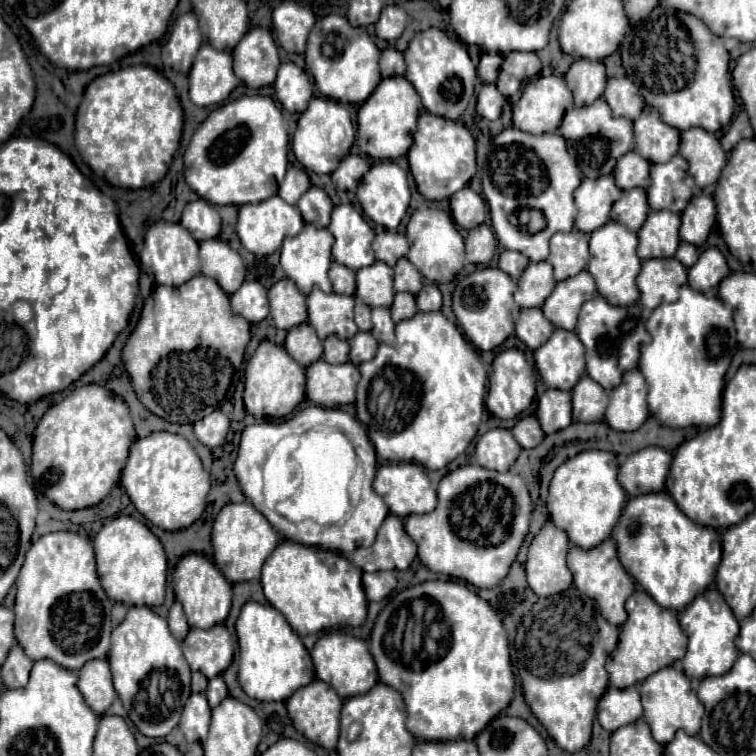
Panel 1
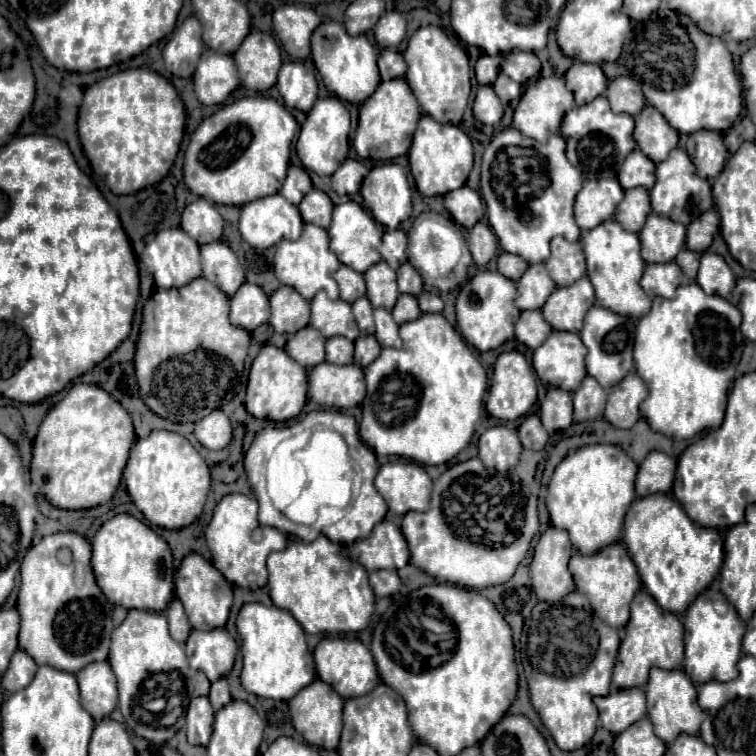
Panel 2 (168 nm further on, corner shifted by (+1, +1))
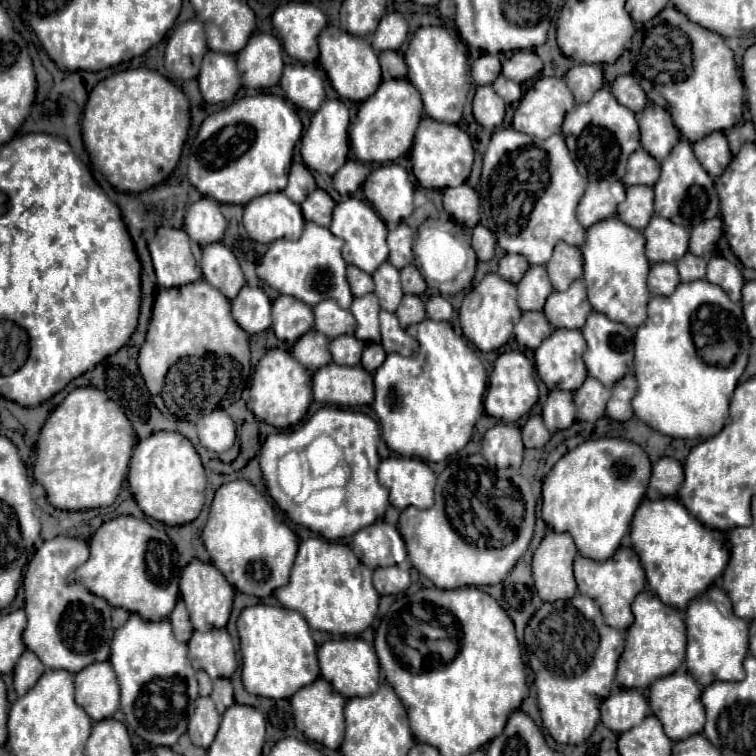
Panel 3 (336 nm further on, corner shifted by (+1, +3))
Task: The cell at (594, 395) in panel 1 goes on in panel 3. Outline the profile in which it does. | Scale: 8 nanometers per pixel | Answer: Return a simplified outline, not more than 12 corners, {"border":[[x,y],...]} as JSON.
{"border":[[586,377],[574,393],[578,419],[604,417],[612,391]]}

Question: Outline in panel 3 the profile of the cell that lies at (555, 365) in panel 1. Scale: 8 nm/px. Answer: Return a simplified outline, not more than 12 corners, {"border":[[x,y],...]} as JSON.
{"border":[[554,331],[536,349],[548,389],[586,379],[582,331]]}

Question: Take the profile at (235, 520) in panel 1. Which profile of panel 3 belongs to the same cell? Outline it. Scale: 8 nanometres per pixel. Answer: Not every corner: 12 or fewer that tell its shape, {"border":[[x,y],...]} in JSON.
{"border":[[244,479],[216,491],[202,541],[238,591],[268,597],[298,551]]}

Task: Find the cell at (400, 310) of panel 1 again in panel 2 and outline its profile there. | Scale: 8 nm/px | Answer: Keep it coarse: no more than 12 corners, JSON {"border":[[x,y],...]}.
{"border":[[400,295],[392,317],[398,325],[422,315],[418,299]]}

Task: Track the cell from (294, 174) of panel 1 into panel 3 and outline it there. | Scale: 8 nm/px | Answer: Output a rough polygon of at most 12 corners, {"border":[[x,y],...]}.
{"border":[[294,163],[284,193],[302,203],[316,189],[314,177]]}

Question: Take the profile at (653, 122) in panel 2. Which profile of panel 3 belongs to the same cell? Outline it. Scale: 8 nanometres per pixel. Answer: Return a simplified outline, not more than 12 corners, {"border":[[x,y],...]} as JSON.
{"border":[[648,103],[640,143],[658,161],[680,141],[668,111]]}

